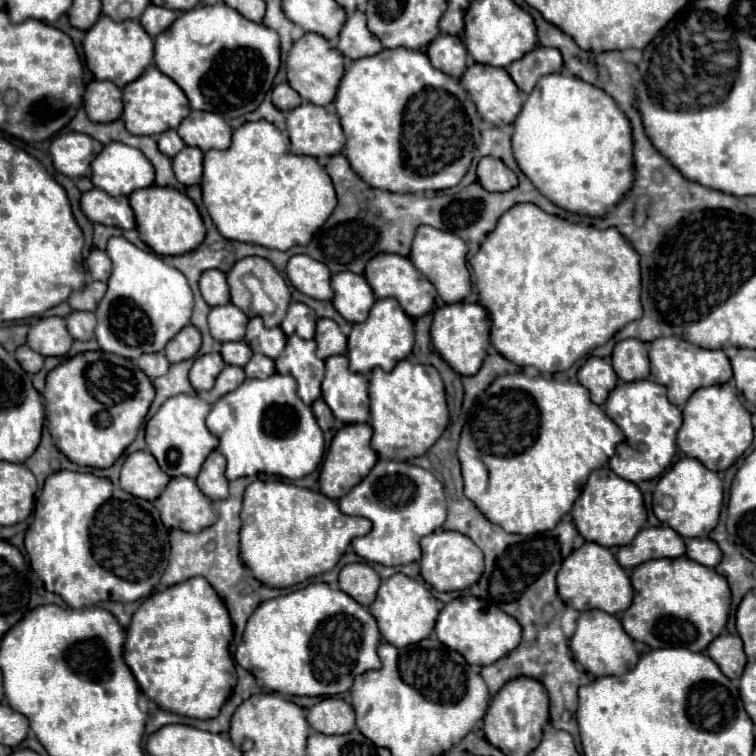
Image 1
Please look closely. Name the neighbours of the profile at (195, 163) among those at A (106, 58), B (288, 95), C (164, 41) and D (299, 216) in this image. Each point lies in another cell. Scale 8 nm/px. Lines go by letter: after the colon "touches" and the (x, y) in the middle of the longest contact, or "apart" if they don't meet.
A: apart
B: apart
C: apart
D: touches (202, 168)

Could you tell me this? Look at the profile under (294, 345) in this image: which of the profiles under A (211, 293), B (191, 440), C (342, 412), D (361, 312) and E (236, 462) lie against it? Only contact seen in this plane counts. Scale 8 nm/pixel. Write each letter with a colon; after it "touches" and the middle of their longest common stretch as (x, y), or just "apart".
A: apart
B: apart
C: touches (322, 379)
D: apart
E: touches (296, 387)

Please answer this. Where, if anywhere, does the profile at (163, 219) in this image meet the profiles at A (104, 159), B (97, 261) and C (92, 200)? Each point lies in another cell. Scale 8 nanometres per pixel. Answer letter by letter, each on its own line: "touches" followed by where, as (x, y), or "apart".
A: touches (140, 188)
B: apart
C: touches (132, 210)

